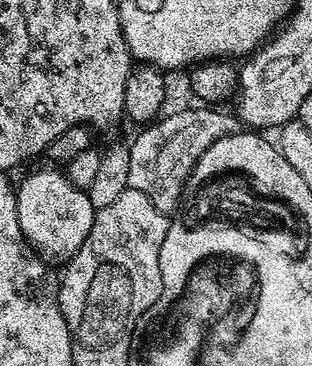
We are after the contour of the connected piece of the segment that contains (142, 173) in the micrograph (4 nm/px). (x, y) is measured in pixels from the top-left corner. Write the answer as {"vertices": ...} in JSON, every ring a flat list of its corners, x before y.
{"vertices":[[209,108,182,109,141,128,133,143,129,144,128,188,136,189,150,198,159,212,170,215,179,208,184,187,192,175,202,153,209,148,214,138,210,131]]}

